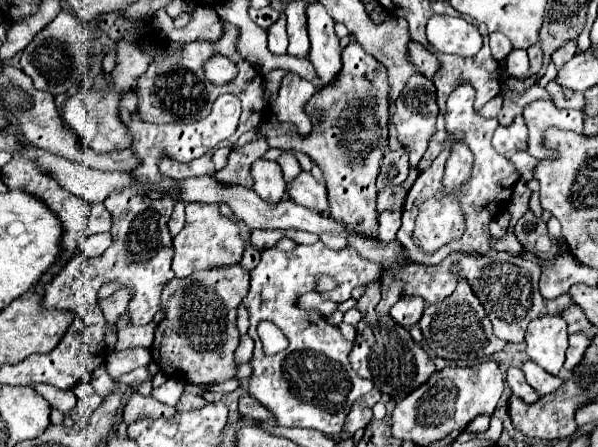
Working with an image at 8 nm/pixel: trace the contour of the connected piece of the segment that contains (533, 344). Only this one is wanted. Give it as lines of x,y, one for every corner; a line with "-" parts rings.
559,314
537,318
529,324
525,342
527,356
549,374
559,376
567,350
567,322

